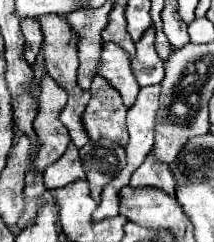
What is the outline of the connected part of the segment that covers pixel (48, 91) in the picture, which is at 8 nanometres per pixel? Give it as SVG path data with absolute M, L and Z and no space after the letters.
M49 77L41 79L39 95L39 113L33 121L33 129L39 141L37 153L33 155L33 167L37 173L43 173L51 163L55 163L71 143L67 129L59 121L59 111L67 103L67 93Z

